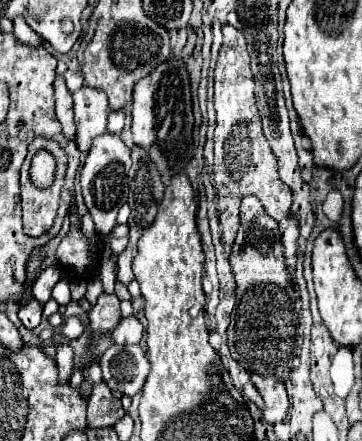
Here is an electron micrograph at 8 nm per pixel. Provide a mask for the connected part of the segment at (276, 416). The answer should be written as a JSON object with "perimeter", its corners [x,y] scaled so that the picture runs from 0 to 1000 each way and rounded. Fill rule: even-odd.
{"perimeter":[[[710,844],[693,848],[693,862],[704,871],[704,880],[715,884],[715,893],[732,907],[732,925],[727,925],[727,948],[743,961],[776,957],[793,943],[798,930],[798,898],[787,889],[782,862],[760,857],[760,853],[721,853]]]}

